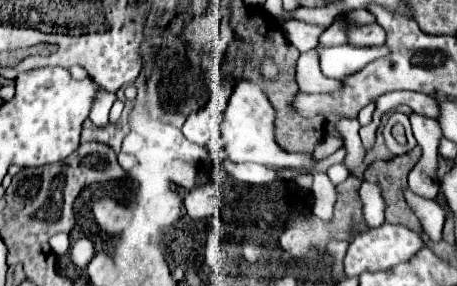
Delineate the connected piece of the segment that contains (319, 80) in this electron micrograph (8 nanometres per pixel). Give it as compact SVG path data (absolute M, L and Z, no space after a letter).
M318 47L306 53L300 53L298 65L296 65L296 81L300 85L300 91L306 91L306 93L334 93L342 87L340 81L334 81L322 75L318 67Z

